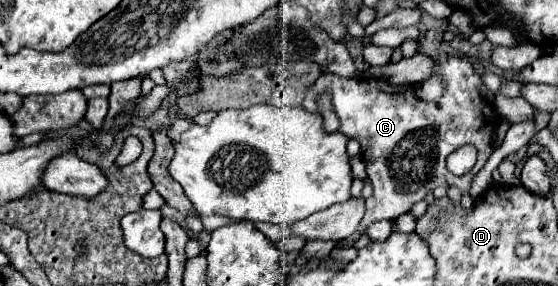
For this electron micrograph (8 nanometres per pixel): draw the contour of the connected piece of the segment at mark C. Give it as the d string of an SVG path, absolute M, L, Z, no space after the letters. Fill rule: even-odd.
M441 54L439 58L435 58L435 68L433 74L439 74L445 82L447 82L447 90L445 94L437 100L437 102L425 102L415 94L413 86L395 86L389 84L387 80L375 80L375 78L363 78L363 80L355 80L355 78L343 78L337 74L321 74L307 90L305 90L305 98L301 108L311 112L311 114L321 114L319 110L319 98L323 94L331 96L333 102L333 110L341 120L341 132L357 138L363 146L363 160L367 162L367 174L373 182L373 196L367 198L367 212L365 218L361 220L361 226L357 230L357 234L353 234L347 240L341 240L339 246L347 248L351 246L361 234L365 234L365 228L375 222L375 220L395 220L399 214L409 212L411 204L419 202L425 198L427 192L435 190L441 184L455 184L461 188L461 192L467 192L471 186L473 176L483 168L483 164L487 162L487 158L493 152L493 138L495 138L495 130L499 128L499 116L495 110L483 110L483 98L479 94L479 86L483 84L481 76L475 74L472 63L465 58L453 58L453 56L445 56ZM465 144L473 144L477 146L477 164L473 166L471 172L463 174L463 176L455 176L447 170L445 160L447 156L465 146Z

